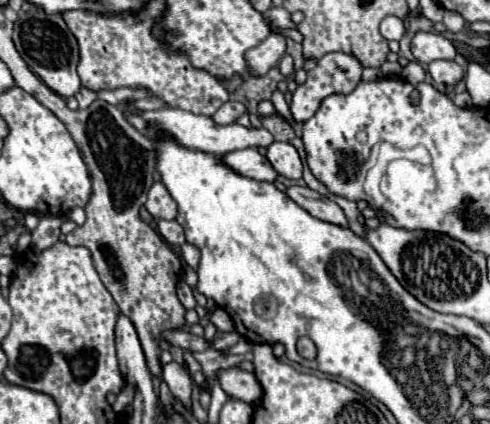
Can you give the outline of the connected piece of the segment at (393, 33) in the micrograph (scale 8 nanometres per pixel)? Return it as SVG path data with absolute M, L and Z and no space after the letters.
M385 17L385 19L381 21L381 35L383 35L387 41L391 41L391 39L401 41L401 37L405 35L403 21L401 21L399 17Z

